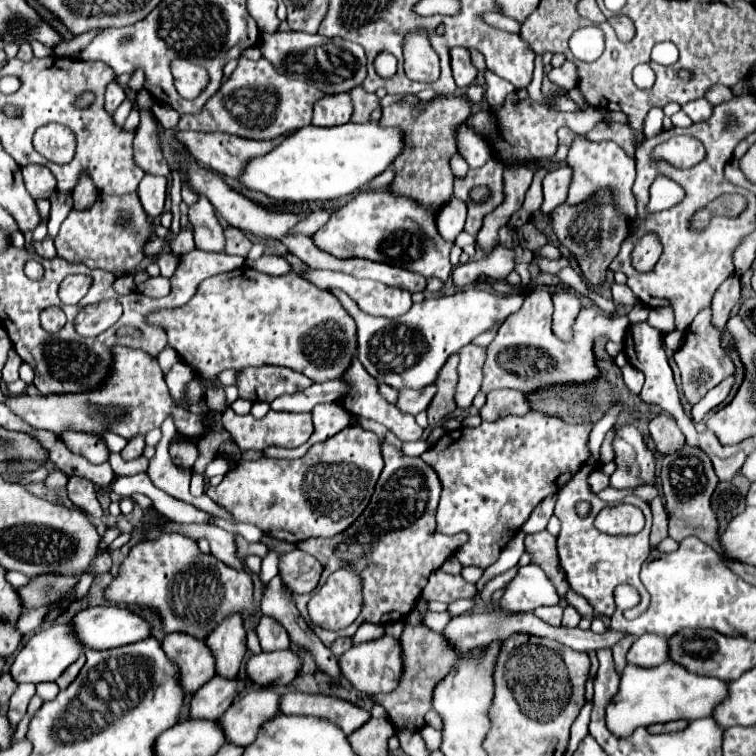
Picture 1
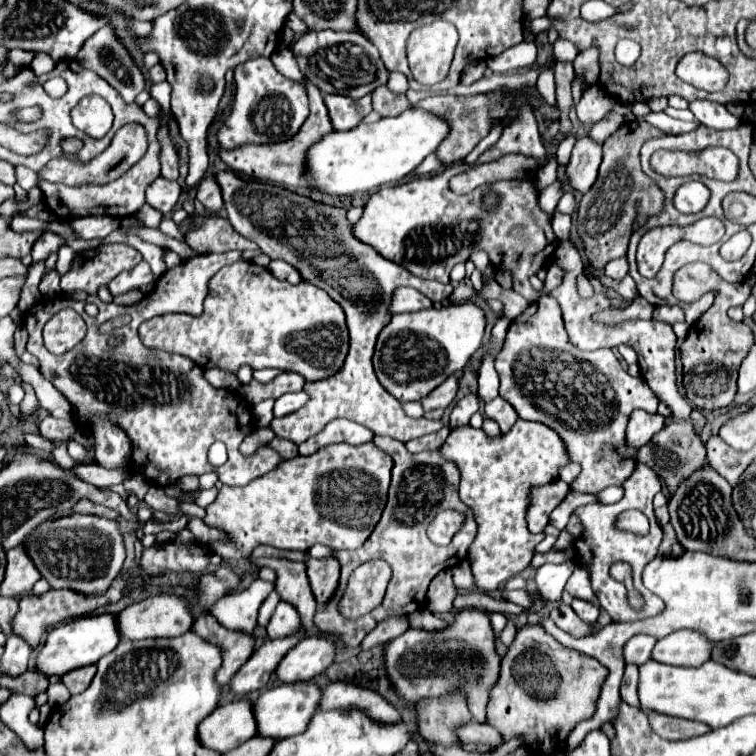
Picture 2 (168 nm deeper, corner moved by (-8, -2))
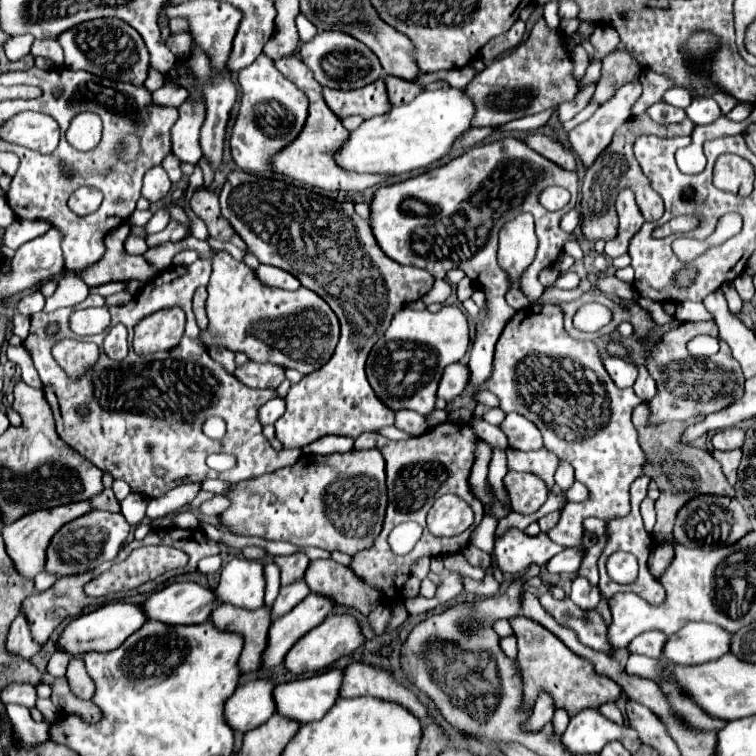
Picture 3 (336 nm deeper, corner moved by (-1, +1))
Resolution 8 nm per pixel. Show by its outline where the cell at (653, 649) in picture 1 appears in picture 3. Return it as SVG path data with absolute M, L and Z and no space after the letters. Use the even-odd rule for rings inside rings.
M688 622L678 634L668 636L662 656L674 664L690 666L716 660L730 650L730 634L716 624Z

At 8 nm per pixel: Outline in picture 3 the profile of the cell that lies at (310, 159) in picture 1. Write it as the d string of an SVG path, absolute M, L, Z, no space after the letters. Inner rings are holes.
M460 88L422 92L406 106L396 106L382 116L364 120L360 128L350 132L346 144L334 152L334 160L340 168L358 174L398 176L424 168L448 154L454 138L470 128L472 114L474 106Z

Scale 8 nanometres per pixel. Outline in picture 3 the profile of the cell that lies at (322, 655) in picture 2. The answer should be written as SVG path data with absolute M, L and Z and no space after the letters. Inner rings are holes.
M330 616L322 624L312 628L306 636L302 636L292 646L292 650L284 658L284 666L292 674L318 672L318 670L324 670L330 664L334 664L338 658L352 654L362 642L364 642L364 638L362 638L362 634L358 630L358 622L352 616Z

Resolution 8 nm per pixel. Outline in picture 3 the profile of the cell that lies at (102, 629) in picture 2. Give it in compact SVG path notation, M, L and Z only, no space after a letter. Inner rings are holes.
M110 602L102 608L88 612L80 618L74 618L58 636L56 650L66 652L70 656L82 658L88 652L110 652L116 650L132 632L136 632L146 622L142 610L138 604L126 604L126 602Z

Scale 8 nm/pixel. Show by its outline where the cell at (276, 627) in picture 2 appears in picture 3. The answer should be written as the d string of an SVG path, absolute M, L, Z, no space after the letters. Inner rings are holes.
M294 582L294 584L288 584L288 586L282 586L280 588L280 594L276 598L276 602L272 604L272 620L278 620L280 616L284 616L286 612L290 612L298 602L302 602L306 596L310 594L306 582Z

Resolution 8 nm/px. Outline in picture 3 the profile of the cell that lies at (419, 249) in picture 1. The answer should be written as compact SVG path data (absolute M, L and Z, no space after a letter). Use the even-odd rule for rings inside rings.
M502 138L496 142L474 146L462 156L452 158L450 162L432 168L416 178L376 190L370 204L368 222L372 226L374 238L378 240L378 246L388 258L396 260L398 264L426 270L432 256L434 278L444 278L450 268L462 268L472 282L478 282L478 286L486 290L486 314L476 328L476 342L470 350L470 380L466 388L472 390L490 380L494 344L506 322L516 312L504 300L506 290L510 290L510 278L506 278L506 272L498 266L496 260L498 230L504 226L504 222L522 212L528 212L536 218L536 234L542 240L542 262L532 262L526 268L526 274L522 274L520 278L522 292L526 294L526 298L530 298L530 302L536 302L544 292L544 286L540 286L538 282L538 272L552 266L560 256L564 242L574 238L574 234L562 232L558 224L562 214L574 208L576 198L576 172L566 172L548 162L538 152L530 150L530 146L526 146L526 142L520 138ZM546 186L566 188L572 194L568 206L558 212L548 212L544 206L540 206L538 192Z

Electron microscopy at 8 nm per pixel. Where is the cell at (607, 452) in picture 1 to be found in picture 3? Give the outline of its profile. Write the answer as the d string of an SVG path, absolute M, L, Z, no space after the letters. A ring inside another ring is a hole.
M712 320L708 322L682 322L674 330L670 330L662 344L656 346L650 352L648 358L648 372L656 380L658 394L654 400L648 402L650 406L650 424L662 424L670 420L690 420L690 418L702 418L710 412L718 412L732 404L736 398L744 392L744 376L740 370L740 364L732 358L730 348L726 342L720 342L720 350L706 358L692 358L688 354L686 344L696 334L718 334L718 328Z

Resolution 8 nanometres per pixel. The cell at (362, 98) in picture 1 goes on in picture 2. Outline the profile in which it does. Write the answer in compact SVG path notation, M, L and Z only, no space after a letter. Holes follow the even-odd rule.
M381 85L373 91L373 109L381 115L381 117L389 117L389 115L399 115L405 109L409 109L411 103L407 99L407 95L397 95L393 93L387 85Z

